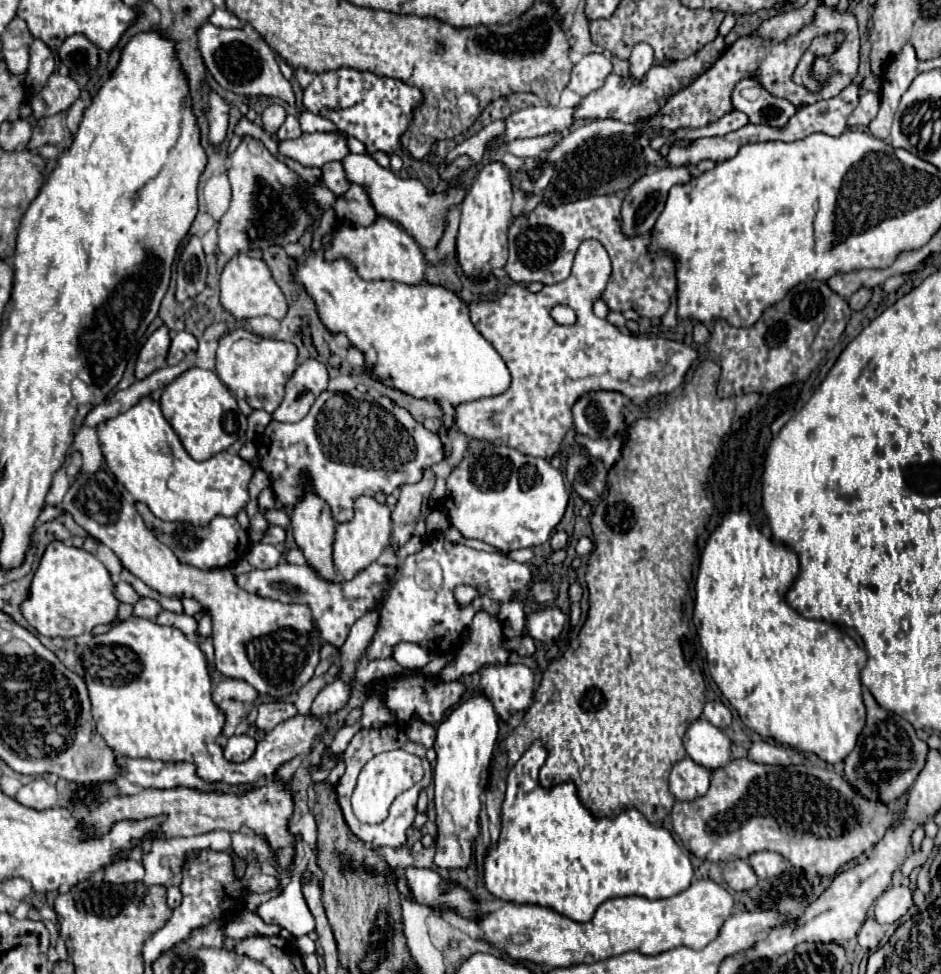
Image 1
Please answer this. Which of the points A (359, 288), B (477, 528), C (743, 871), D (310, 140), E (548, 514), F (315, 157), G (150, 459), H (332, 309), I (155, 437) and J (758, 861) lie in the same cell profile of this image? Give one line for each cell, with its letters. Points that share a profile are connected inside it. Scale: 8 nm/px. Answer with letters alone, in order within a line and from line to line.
A H
B E
C
D F
G I
J

